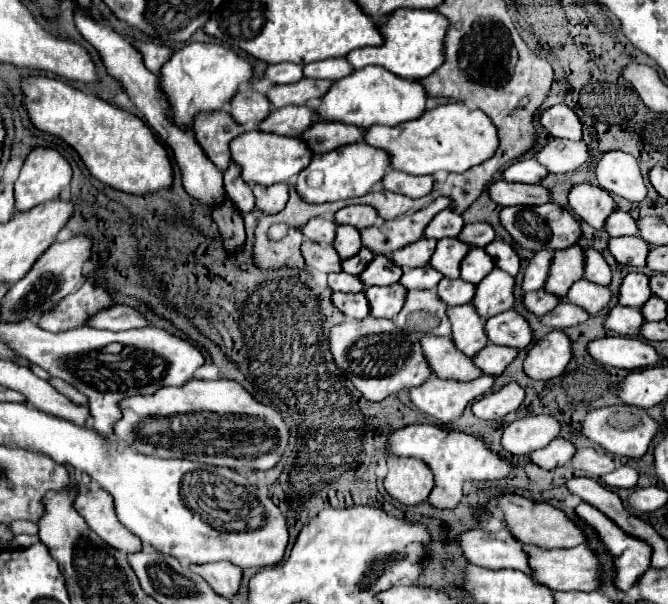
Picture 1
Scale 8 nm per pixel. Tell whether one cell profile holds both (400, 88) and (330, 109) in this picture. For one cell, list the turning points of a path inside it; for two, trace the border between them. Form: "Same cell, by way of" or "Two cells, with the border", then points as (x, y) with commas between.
Same cell, by way of (391, 85)

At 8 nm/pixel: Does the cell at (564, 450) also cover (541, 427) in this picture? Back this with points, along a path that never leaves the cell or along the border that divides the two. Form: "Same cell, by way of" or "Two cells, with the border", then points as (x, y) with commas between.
Two cells, with the border (531, 454), (534, 451), (539, 451), (540, 449), (547, 447), (554, 439), (556, 439), (556, 437), (559, 436)

